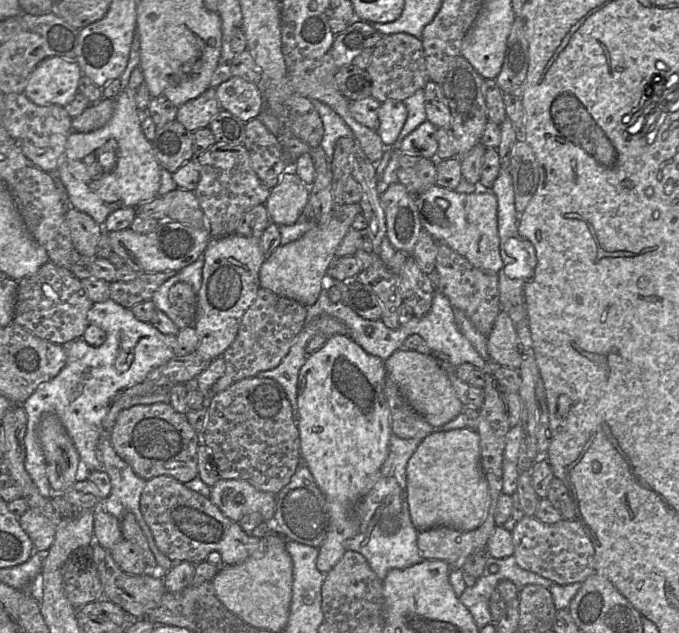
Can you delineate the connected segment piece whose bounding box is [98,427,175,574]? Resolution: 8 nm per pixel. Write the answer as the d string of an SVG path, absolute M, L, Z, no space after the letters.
M101 427L101 437L98 442L98 454L99 454L99 461L101 462L104 471L108 474L108 476L110 478L110 483L111 483L110 494L108 495L107 498L102 499L102 501L99 503L98 509L105 509L105 511L110 513L114 517L116 517L119 520L119 522L120 522L120 519L124 513L131 512L135 516L135 519L136 519L138 525L140 526L144 535L147 538L149 548L150 548L151 552L153 553L155 560L157 562L158 570L162 574L168 572L175 565L175 562L171 561L167 556L165 556L157 548L156 543L153 538L153 535L151 533L151 530L148 527L148 525L146 524L146 522L142 516L142 513L140 511L140 498L141 498L142 491L145 487L146 481L144 479L142 479L141 477L139 477L138 475L136 475L134 473L133 469L115 452L115 450L112 446L111 440L110 440L110 436L108 434L102 435L102 427Z

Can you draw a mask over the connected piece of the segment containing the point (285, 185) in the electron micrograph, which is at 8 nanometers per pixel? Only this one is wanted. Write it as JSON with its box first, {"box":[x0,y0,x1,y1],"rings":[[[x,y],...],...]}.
{"box":[265,169,310,225],"rings":[[[288,169],[270,189],[265,206],[277,225],[294,224],[309,201],[310,189],[293,169]]]}

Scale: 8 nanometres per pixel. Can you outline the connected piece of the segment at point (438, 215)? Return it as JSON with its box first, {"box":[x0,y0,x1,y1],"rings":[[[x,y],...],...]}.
{"box":[415,185,501,273],"rings":[[[433,185],[415,196],[421,225],[437,242],[446,244],[479,269],[495,273],[501,270],[498,202],[491,190],[478,189],[465,194]]]}

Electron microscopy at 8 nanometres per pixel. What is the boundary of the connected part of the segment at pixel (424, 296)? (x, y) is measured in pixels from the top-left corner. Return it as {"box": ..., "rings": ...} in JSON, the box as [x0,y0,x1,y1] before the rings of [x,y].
{"box":[399,255,435,317],"rings":[[[410,255],[399,274],[403,303],[412,309],[413,316],[422,317],[432,305],[435,292],[427,274],[423,273]]]}

